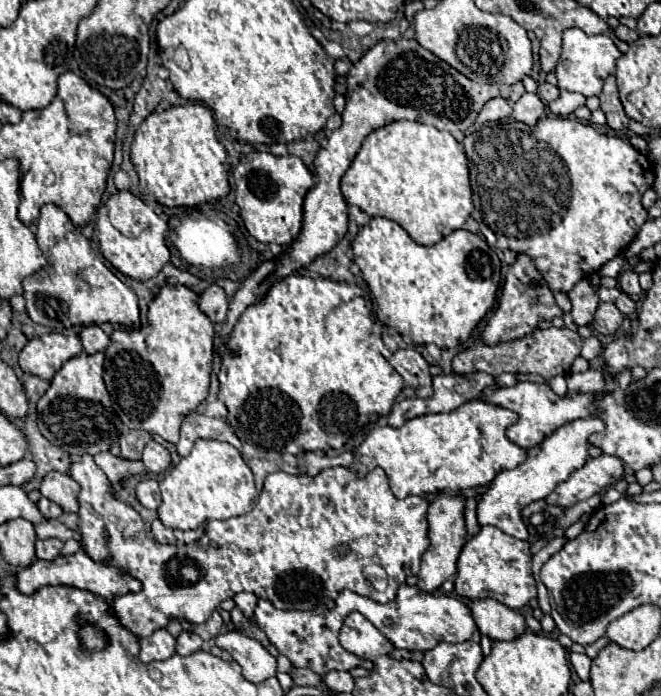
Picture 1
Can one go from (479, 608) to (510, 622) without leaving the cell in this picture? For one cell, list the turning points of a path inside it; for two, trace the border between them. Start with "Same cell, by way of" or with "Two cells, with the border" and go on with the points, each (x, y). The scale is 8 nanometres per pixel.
Same cell, by way of (490, 606), (504, 612)

